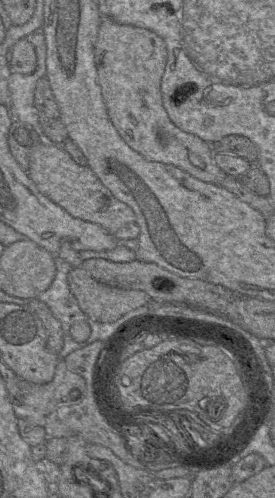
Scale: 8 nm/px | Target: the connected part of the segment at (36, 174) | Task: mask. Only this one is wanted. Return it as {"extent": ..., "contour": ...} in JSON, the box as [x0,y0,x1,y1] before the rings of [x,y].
{"extent":[27,141,136,235],"contour":[[[43,141],[30,157],[27,174],[42,194],[71,216],[98,224],[112,235],[124,225],[136,223],[134,211],[116,199],[88,166],[78,165],[59,145]]]}

